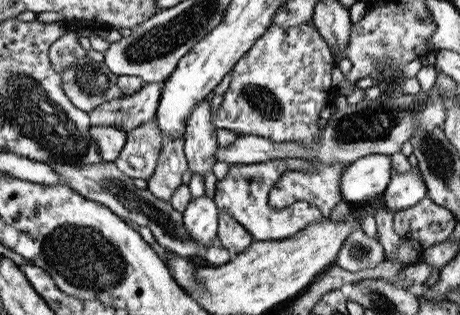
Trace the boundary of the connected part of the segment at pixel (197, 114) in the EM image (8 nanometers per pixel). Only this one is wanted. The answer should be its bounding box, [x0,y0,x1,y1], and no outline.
[184,97,219,177]

